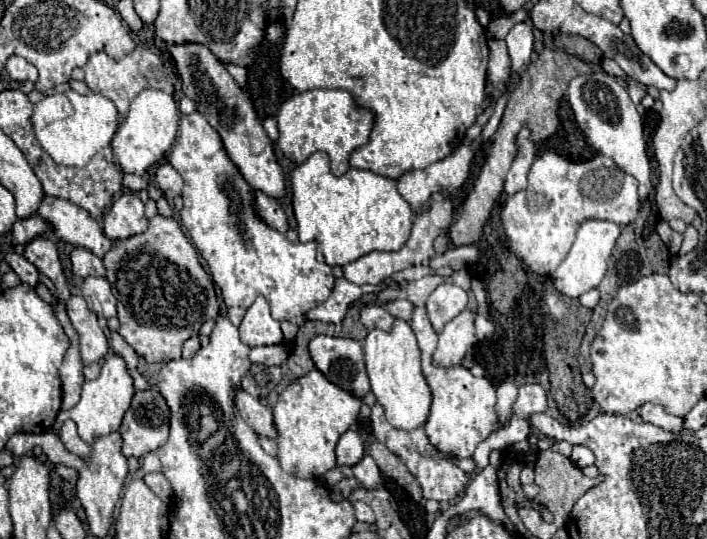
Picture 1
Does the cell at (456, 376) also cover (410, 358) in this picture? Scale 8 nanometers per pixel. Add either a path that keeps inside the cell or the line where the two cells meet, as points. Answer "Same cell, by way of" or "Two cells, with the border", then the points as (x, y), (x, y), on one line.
Two cells, with the border (409, 322), (420, 346), (423, 375), (425, 375), (427, 386), (430, 386), (431, 389), (430, 410), (427, 412), (426, 423), (423, 426)

